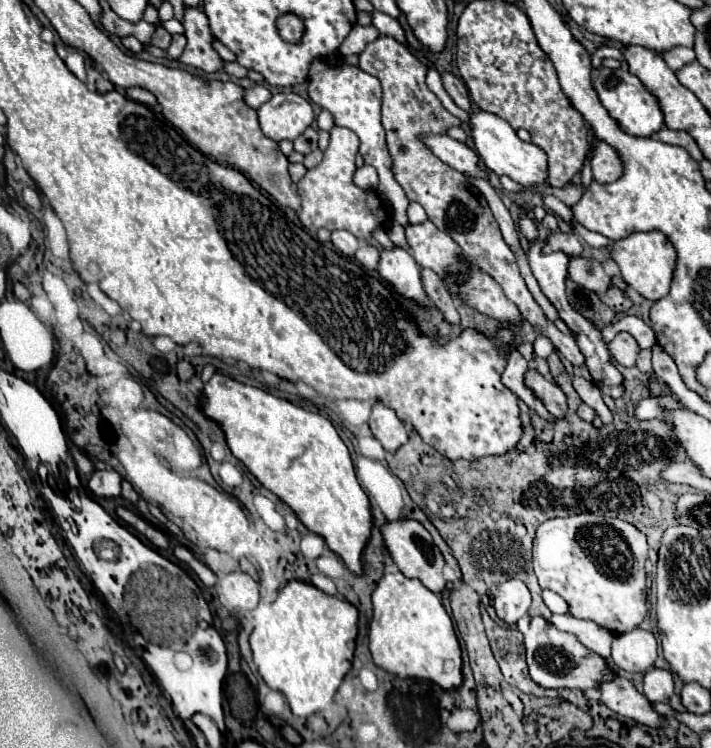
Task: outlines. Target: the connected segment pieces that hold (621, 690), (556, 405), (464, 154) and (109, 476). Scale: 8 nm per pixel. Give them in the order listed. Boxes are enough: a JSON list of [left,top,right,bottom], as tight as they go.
[[598,675,662,727],[526,369,568,419],[424,135,488,179],[88,469,122,497]]

